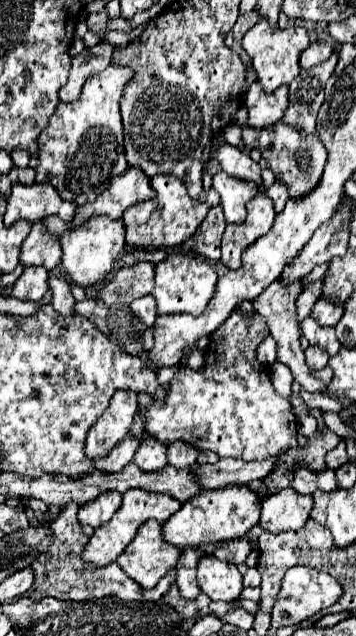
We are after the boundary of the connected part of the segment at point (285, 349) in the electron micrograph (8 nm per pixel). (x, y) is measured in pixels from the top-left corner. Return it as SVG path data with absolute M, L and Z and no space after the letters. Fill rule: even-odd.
M276 279L254 301L254 313L262 315L266 319L266 323L272 331L272 337L276 341L276 347L278 347L278 361L290 367L294 381L298 381L304 389L308 389L312 393L318 393L318 391L322 393L328 387L330 379L334 377L334 371L330 371L330 367L324 367L322 371L312 371L312 369L308 369L308 365L304 361L304 351L300 347L300 331L298 331L300 321L296 319L296 299L300 297L302 291L304 291L304 279L298 279L298 283L288 283L288 285L284 285L280 279Z

